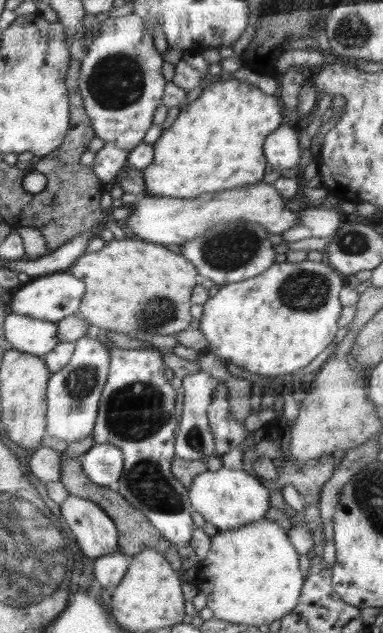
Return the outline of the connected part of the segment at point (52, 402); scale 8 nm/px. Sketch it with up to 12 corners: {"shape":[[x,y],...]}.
{"shape":[[90,326],[51,375],[47,439],[92,435],[109,371]]}

